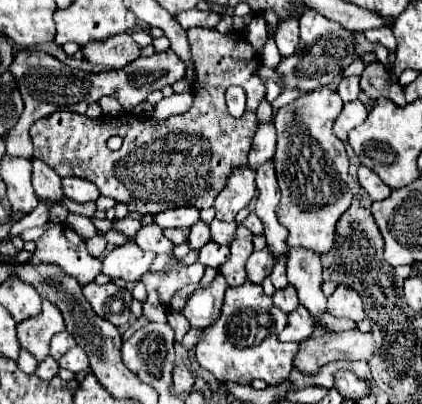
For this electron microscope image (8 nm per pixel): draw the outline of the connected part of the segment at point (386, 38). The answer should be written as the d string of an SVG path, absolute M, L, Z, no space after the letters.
M389 27L365 31L365 37L367 37L367 41L371 41L371 43L381 43L381 45L385 45L385 47L391 49L391 51L395 51L395 47L397 47L397 41L395 41L393 31L391 31Z

